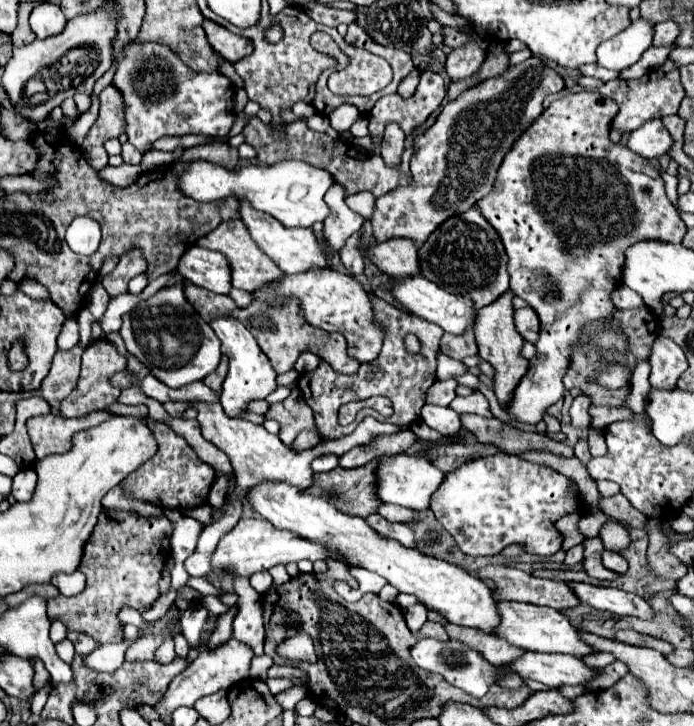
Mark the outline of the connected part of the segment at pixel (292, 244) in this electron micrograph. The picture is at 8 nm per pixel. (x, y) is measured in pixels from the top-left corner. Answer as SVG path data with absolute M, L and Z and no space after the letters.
M238 201L238 213L244 225L248 227L254 243L284 271L284 273L302 273L304 269L310 267L328 267L328 257L324 253L324 247L318 245L312 229L294 229L294 227L284 227L280 221L270 217L270 213L254 209L248 201Z

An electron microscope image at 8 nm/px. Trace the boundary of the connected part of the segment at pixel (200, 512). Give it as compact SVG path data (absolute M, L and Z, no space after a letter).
M208 503L202 505L202 507L196 507L196 509L188 509L188 511L184 511L184 515L194 517L194 519L198 519L204 525L208 525L212 521L212 513L210 513L210 505Z

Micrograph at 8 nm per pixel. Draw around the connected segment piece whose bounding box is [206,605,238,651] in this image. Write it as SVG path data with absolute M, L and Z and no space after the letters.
M238 605L230 607L224 615L218 615L218 617L216 617L216 629L214 629L214 633L212 633L212 637L210 637L208 645L206 645L208 651L224 645L224 643L232 637L232 621L234 621L234 617L236 617L236 615L234 615L236 609L238 609Z

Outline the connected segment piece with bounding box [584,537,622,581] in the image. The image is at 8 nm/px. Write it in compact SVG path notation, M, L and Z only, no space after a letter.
M598 537L594 539L586 539L584 543L584 569L588 571L588 575L596 577L596 579L610 579L610 581L616 581L620 579L622 575L616 573L616 571L610 571L602 565L600 561L600 551L602 551L602 541Z

